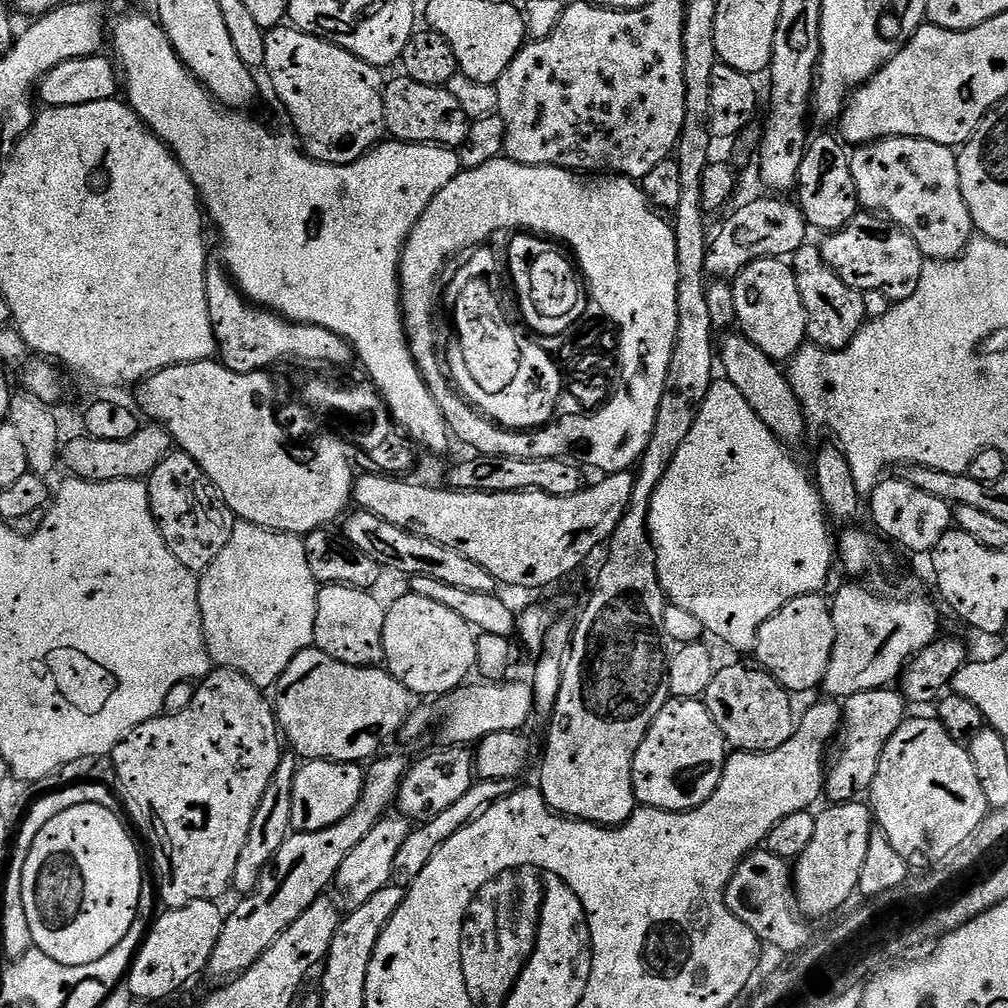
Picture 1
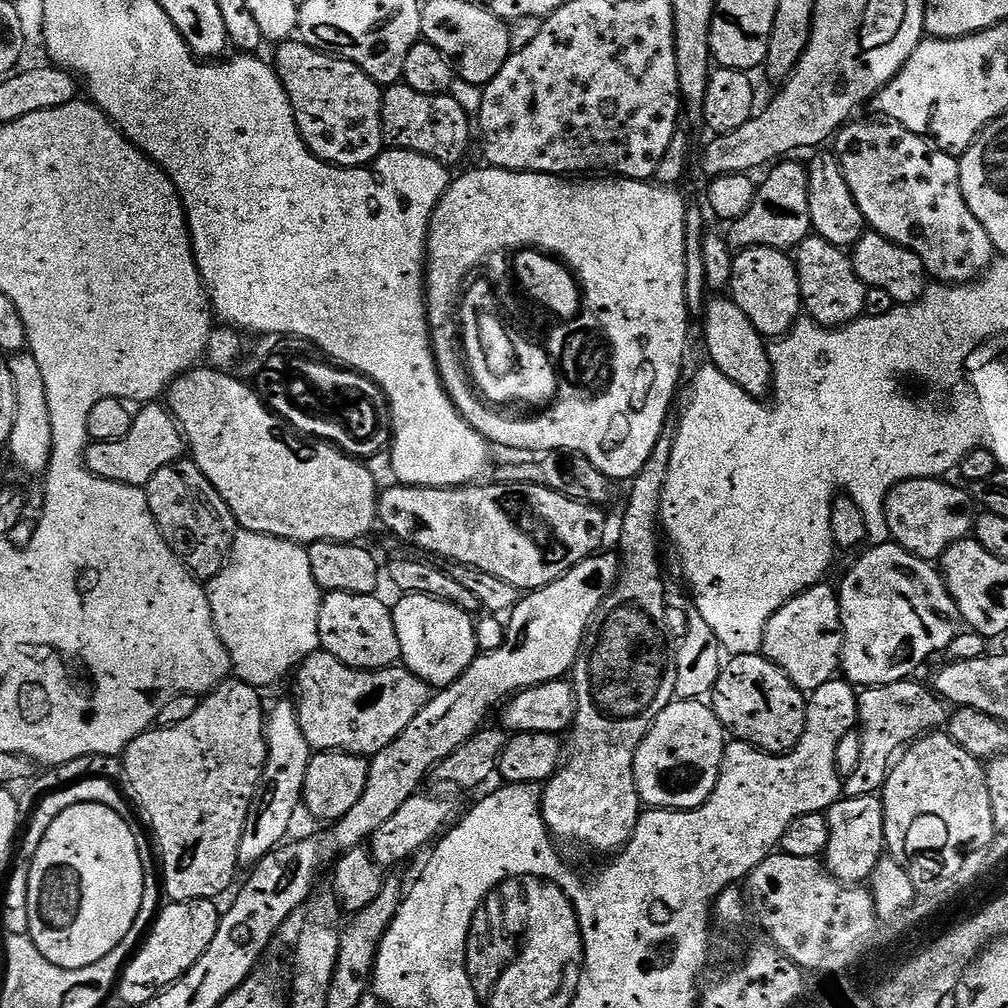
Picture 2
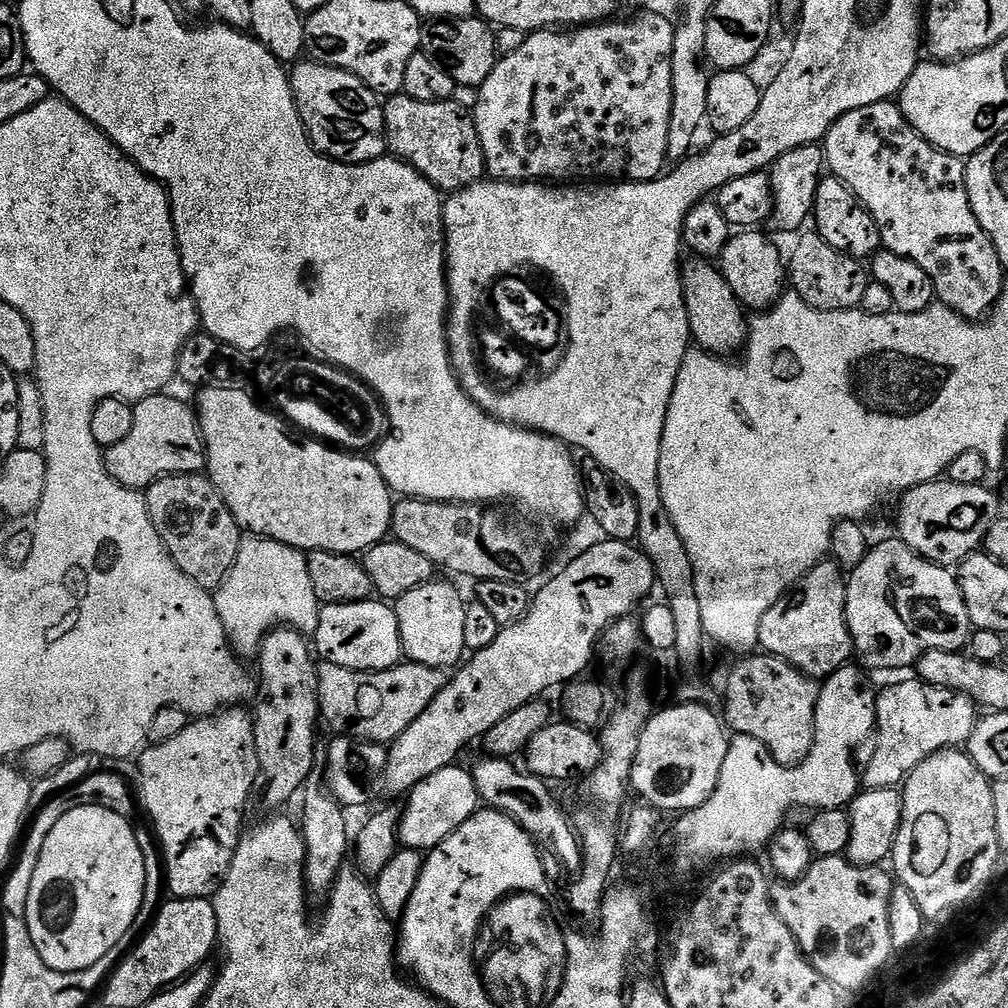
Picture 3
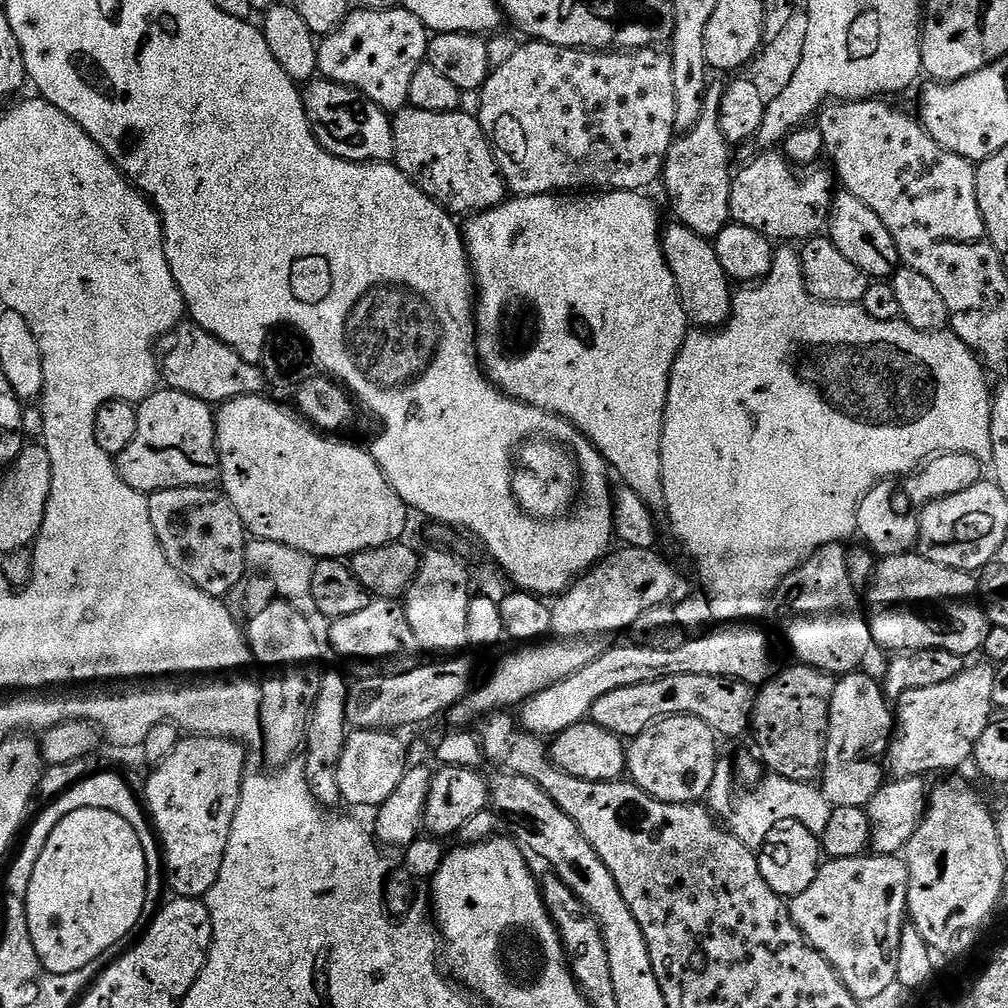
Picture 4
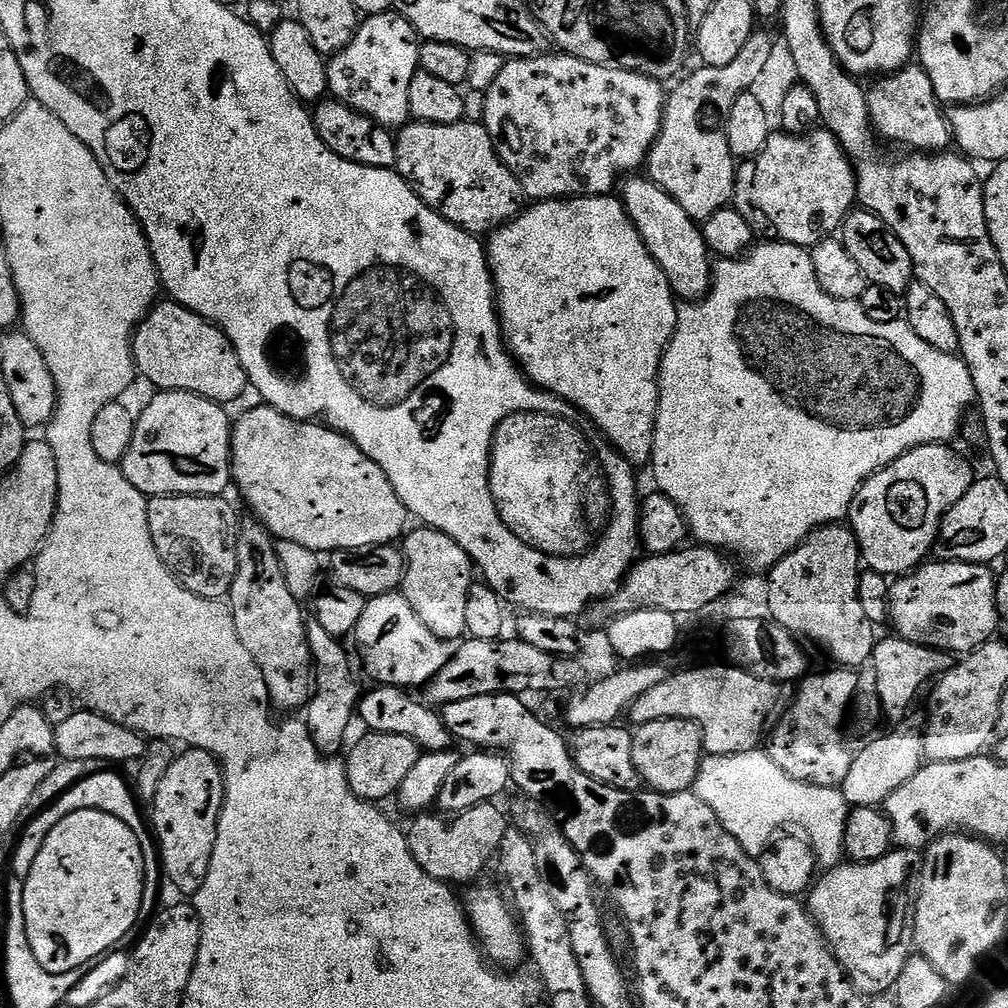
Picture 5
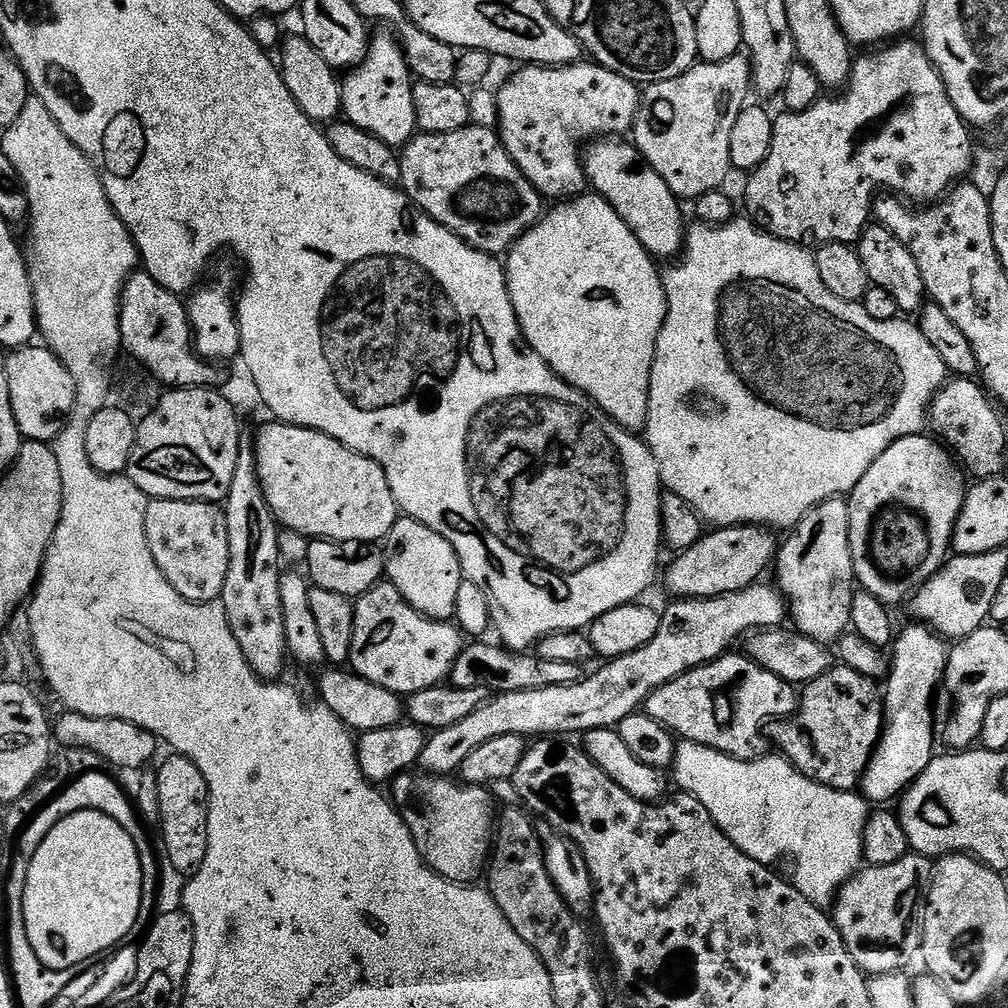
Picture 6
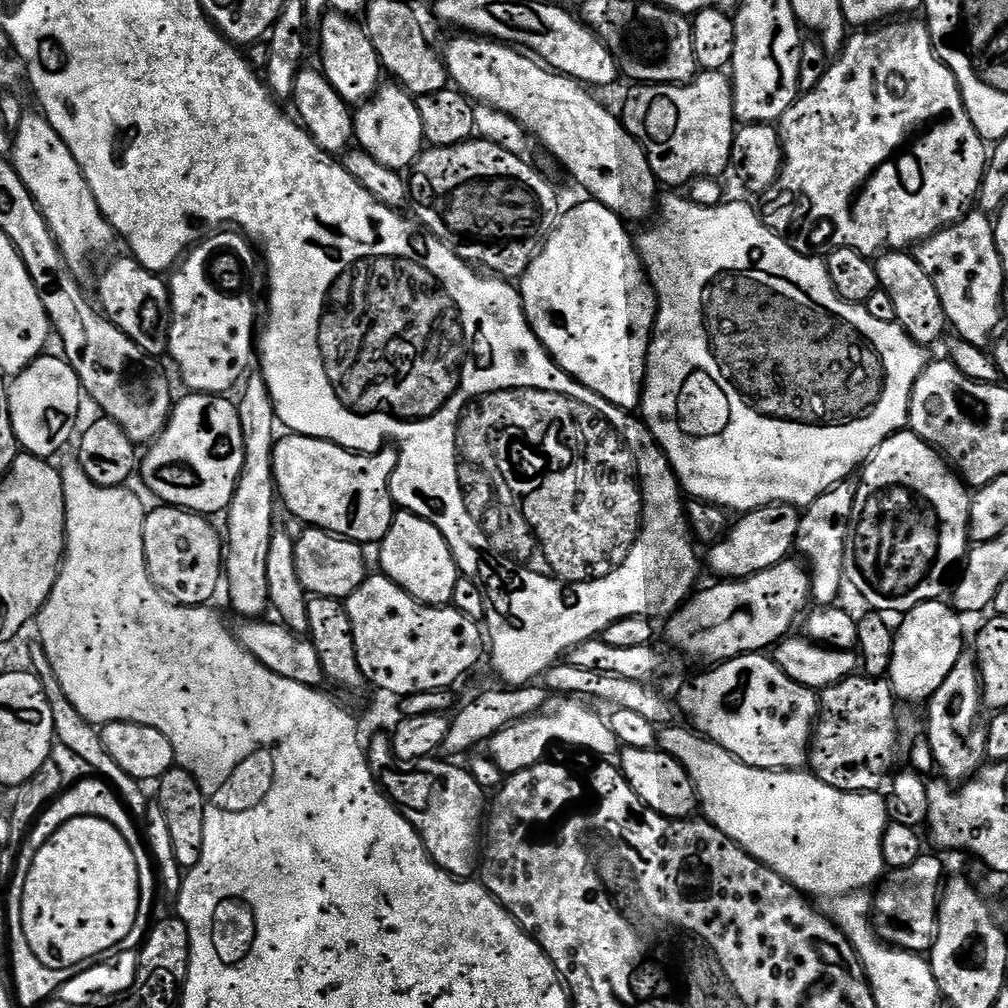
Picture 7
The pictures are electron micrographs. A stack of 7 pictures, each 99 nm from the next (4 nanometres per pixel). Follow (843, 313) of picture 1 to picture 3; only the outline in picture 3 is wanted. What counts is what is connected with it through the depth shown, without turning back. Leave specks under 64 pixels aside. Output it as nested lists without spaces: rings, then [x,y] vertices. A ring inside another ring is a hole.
[[[808,231],[799,237],[801,240],[797,242],[792,257],[789,255],[786,260],[786,276],[790,281],[791,291],[800,295],[817,312],[859,309],[862,293],[870,282],[869,269],[853,256],[834,250],[834,246],[830,246],[830,242],[826,242],[826,238],[822,238],[819,232]]]

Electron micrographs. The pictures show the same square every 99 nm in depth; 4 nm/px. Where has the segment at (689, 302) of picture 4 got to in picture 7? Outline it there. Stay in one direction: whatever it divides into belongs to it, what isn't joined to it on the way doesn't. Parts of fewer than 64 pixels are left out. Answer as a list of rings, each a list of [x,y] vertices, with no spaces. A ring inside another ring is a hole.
[[[456,34],[452,41],[448,44],[448,49],[443,49],[442,55],[444,58],[444,65],[448,68],[448,75],[451,83],[455,85],[459,91],[463,92],[469,100],[473,102],[479,102],[481,104],[489,104],[494,106],[498,110],[502,110],[506,114],[510,114],[510,118],[514,118],[521,126],[524,127],[524,131],[535,135],[538,139],[544,143],[544,148],[585,188],[587,195],[593,200],[597,200],[602,206],[606,206],[610,210],[614,210],[614,214],[618,214],[620,219],[625,222],[631,222],[631,220],[644,220],[648,215],[655,213],[658,208],[658,195],[656,196],[656,188],[658,189],[658,181],[655,174],[652,172],[652,167],[648,161],[648,156],[644,152],[644,148],[636,141],[632,135],[627,132],[623,126],[621,117],[616,116],[607,108],[604,104],[599,104],[594,97],[593,93],[589,91],[585,85],[581,84],[579,80],[571,80],[568,76],[563,76],[560,72],[554,72],[551,68],[545,66],[541,61],[533,58],[529,53],[510,44],[501,44],[498,40],[489,40],[487,36],[477,36],[475,34]]]

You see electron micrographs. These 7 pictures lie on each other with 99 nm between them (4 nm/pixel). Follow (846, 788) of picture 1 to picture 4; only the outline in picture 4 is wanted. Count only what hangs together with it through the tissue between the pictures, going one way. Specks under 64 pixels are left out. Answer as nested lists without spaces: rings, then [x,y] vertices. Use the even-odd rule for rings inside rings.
[[[991,663],[976,664],[965,667],[950,682],[941,682],[939,686],[926,686],[922,690],[906,690],[894,704],[894,732],[892,749],[888,752],[888,760],[897,777],[927,777],[927,772],[948,772],[951,768],[960,768],[973,759],[978,738],[982,738],[982,730],[994,719],[994,678],[995,667]]]

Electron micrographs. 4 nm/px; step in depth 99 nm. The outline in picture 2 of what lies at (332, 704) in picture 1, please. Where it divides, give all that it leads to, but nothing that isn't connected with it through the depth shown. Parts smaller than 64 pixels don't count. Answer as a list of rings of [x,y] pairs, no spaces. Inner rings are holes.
[[[323,650],[305,658],[295,669],[296,713],[306,742],[316,752],[349,752],[355,756],[377,756],[426,706],[429,685],[403,666],[365,670],[351,668]]]

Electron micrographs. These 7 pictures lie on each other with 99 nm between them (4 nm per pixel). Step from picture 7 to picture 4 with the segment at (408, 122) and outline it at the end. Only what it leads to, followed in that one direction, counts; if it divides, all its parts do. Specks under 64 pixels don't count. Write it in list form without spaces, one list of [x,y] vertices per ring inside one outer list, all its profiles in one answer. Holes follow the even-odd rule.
[[[393,6],[393,8],[384,8],[381,12],[375,12],[372,8],[364,8],[361,12],[352,10],[333,32],[329,32],[319,41],[316,67],[323,79],[355,88],[363,99],[374,102],[389,114],[395,114],[408,104],[410,81],[414,78],[414,70],[418,65],[425,63],[429,39],[429,29],[405,8]]]

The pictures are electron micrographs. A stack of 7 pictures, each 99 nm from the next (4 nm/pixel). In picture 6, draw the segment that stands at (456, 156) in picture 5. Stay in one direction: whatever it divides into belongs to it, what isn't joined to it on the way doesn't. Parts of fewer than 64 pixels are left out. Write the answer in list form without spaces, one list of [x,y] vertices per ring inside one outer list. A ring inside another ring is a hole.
[[[469,126],[462,130],[454,130],[454,134],[420,132],[404,145],[398,159],[398,184],[403,195],[431,220],[446,226],[446,230],[450,230],[458,238],[465,240],[471,248],[476,248],[480,252],[507,253],[518,237],[523,232],[529,232],[546,211],[540,191],[525,178],[522,170],[518,170],[499,135],[491,128]]]

